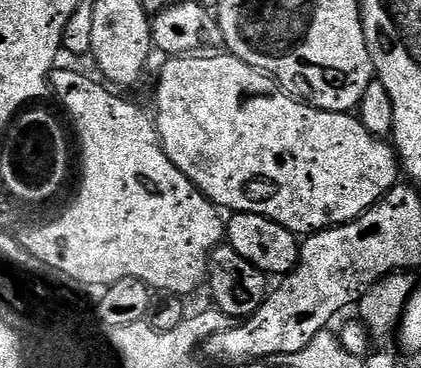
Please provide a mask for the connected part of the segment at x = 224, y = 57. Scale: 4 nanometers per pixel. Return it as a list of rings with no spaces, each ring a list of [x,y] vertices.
[[[214,52],[209,56],[211,58],[200,58],[202,56],[183,56],[183,57],[171,57],[169,60],[163,61],[162,75],[158,78],[158,91],[154,94],[154,106],[158,109],[156,113],[156,125],[158,128],[158,135],[162,141],[162,147],[164,152],[168,156],[168,160],[172,160],[172,164],[176,164],[176,168],[180,168],[180,172],[184,172],[184,176],[188,176],[188,180],[192,180],[192,184],[198,191],[203,194],[210,202],[215,206],[221,208],[226,212],[238,213],[258,213],[260,216],[267,217],[268,220],[275,221],[276,224],[283,225],[284,228],[290,229],[293,234],[297,236],[309,236],[320,230],[328,230],[331,226],[343,226],[346,222],[352,222],[355,218],[365,214],[367,210],[372,209],[378,201],[386,195],[394,186],[399,185],[400,182],[400,159],[391,143],[389,141],[372,136],[372,132],[368,132],[368,128],[364,128],[364,124],[358,121],[357,117],[353,113],[347,112],[344,114],[337,114],[331,110],[318,110],[315,106],[308,106],[305,102],[299,102],[297,98],[286,93],[277,82],[268,74],[262,73],[262,71],[252,68],[248,64],[244,64],[244,60],[234,57],[229,52]]]

